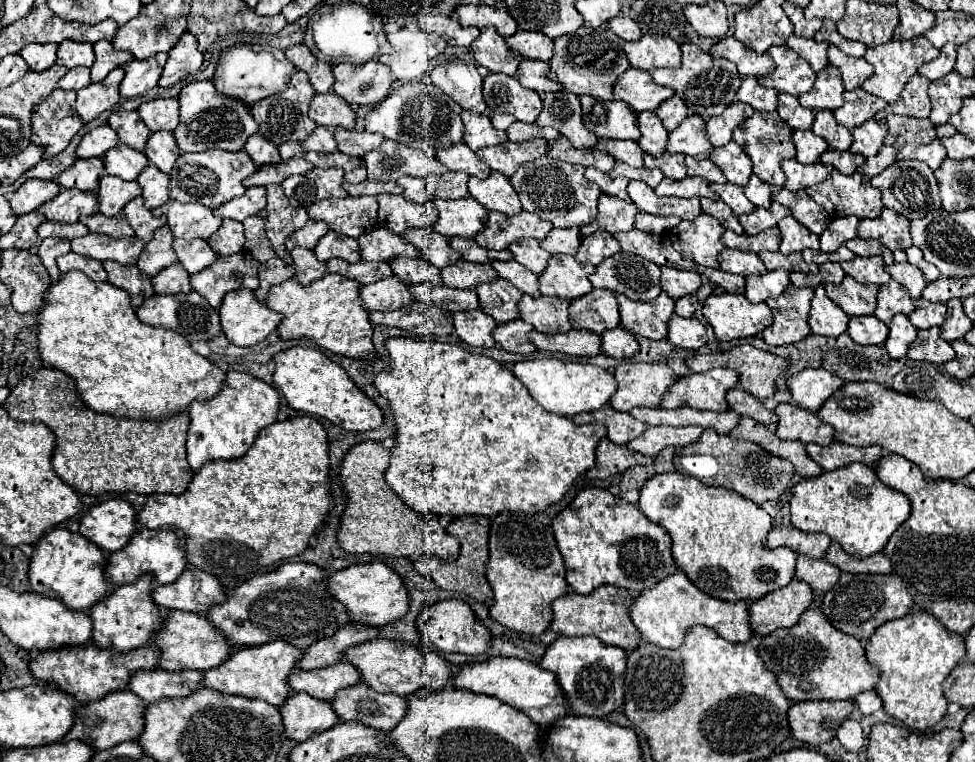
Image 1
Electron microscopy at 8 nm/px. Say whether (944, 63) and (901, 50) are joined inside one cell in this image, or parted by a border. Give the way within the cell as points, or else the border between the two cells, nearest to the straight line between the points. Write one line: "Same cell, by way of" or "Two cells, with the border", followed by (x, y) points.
Two cells, with the border (917, 74), (918, 69), (924, 63), (933, 61), (940, 55), (940, 50)

